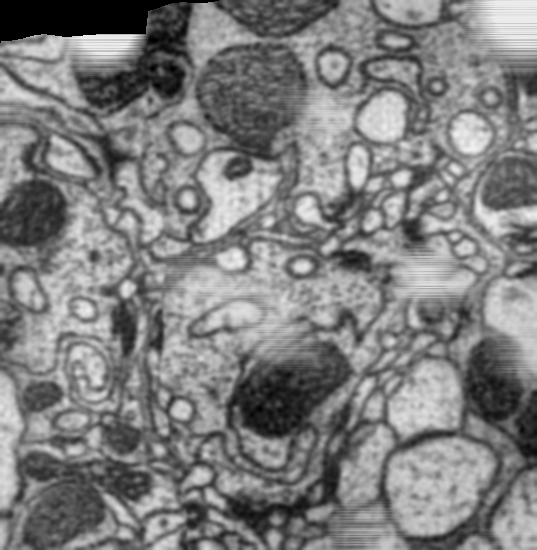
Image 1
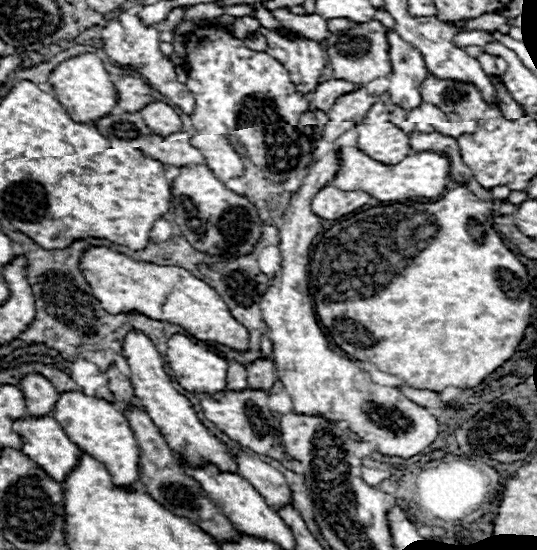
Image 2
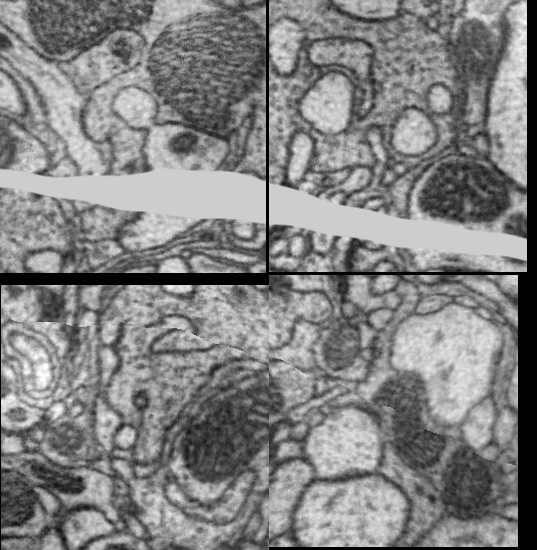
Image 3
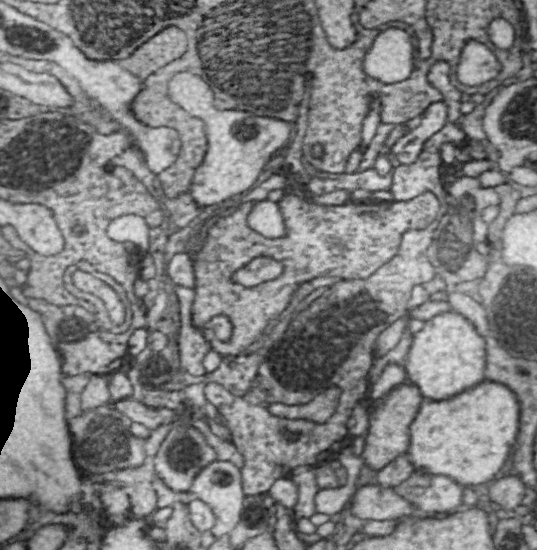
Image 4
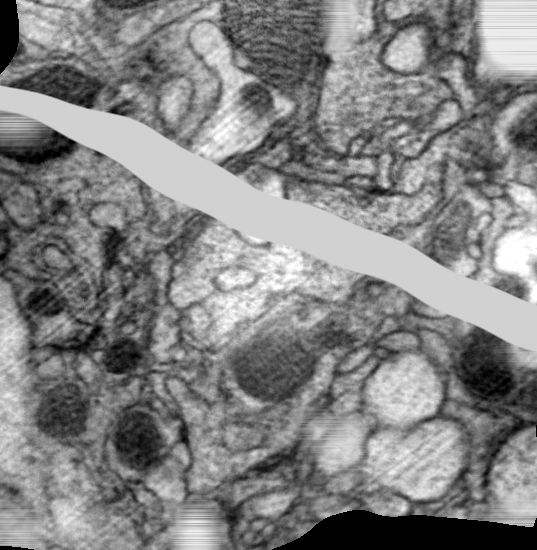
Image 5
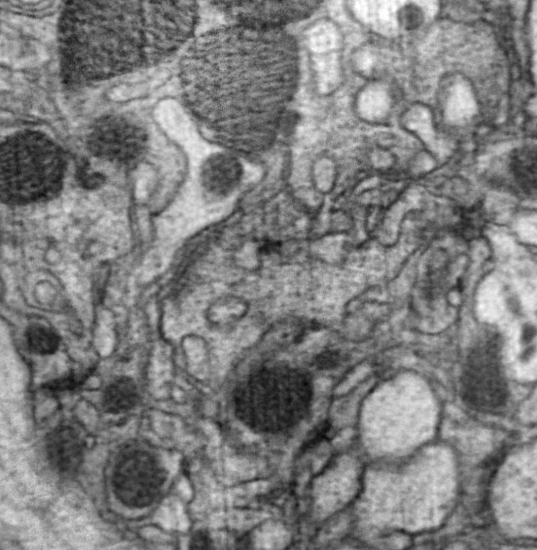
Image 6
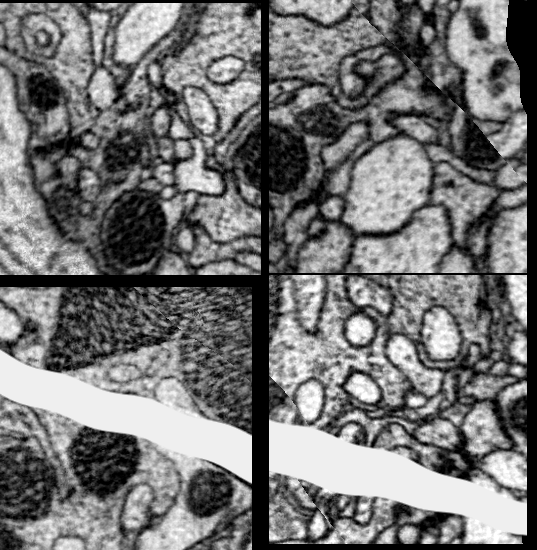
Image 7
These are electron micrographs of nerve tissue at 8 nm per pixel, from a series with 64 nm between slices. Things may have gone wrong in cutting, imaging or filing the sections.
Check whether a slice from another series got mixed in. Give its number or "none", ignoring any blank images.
2

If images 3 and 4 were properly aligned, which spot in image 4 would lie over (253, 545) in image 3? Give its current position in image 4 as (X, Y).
(355, 450)

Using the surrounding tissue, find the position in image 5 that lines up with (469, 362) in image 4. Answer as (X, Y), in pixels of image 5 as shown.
(430, 393)

